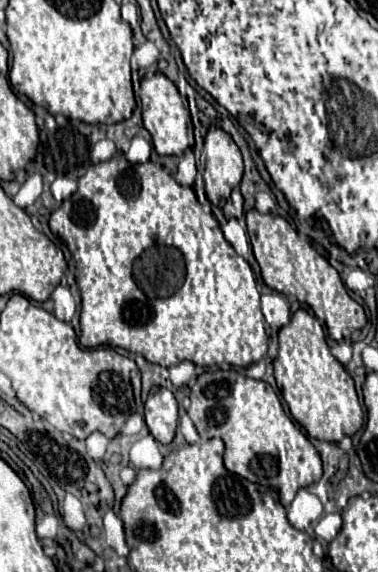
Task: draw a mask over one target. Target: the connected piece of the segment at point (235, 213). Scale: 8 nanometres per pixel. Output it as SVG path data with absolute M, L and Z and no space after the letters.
M239 187L232 191L230 197L223 207L223 213L227 219L239 219L244 216L244 198L240 192Z

